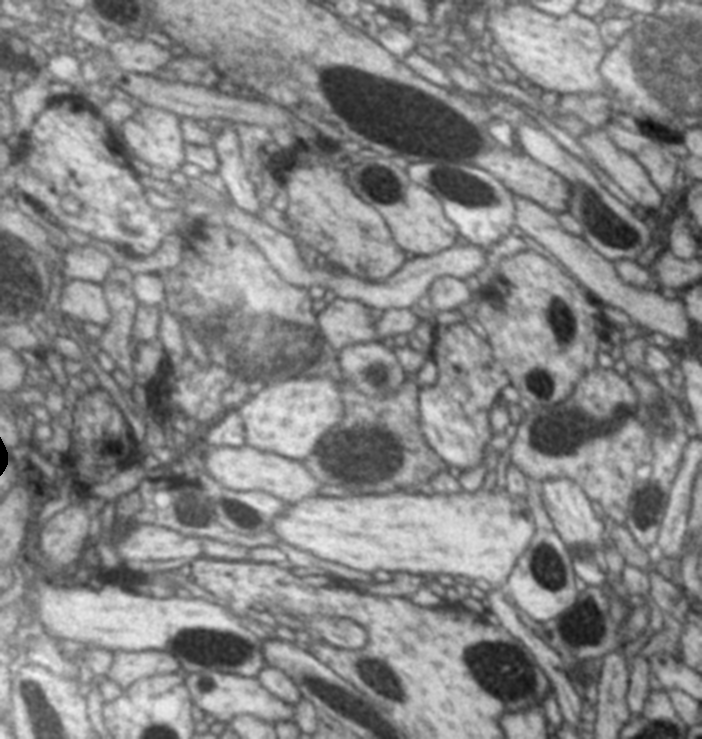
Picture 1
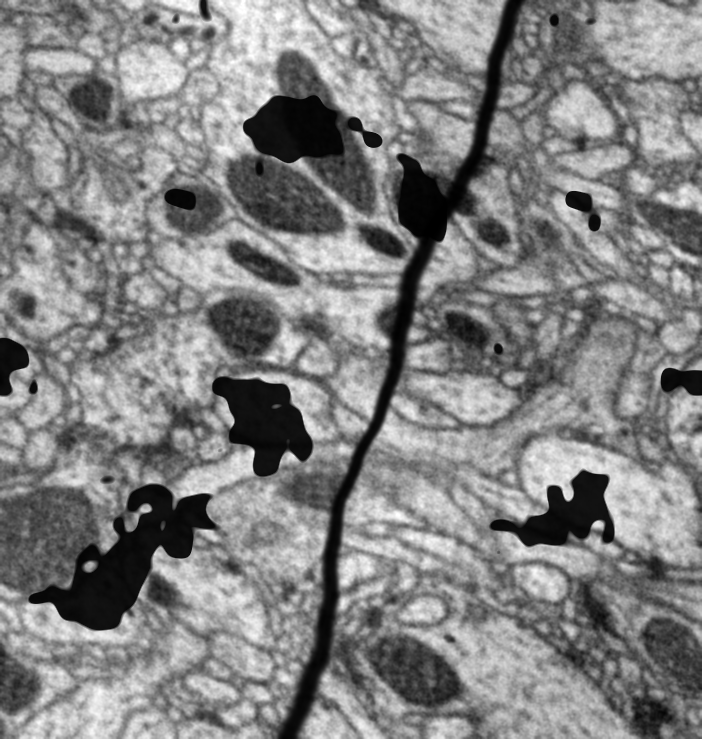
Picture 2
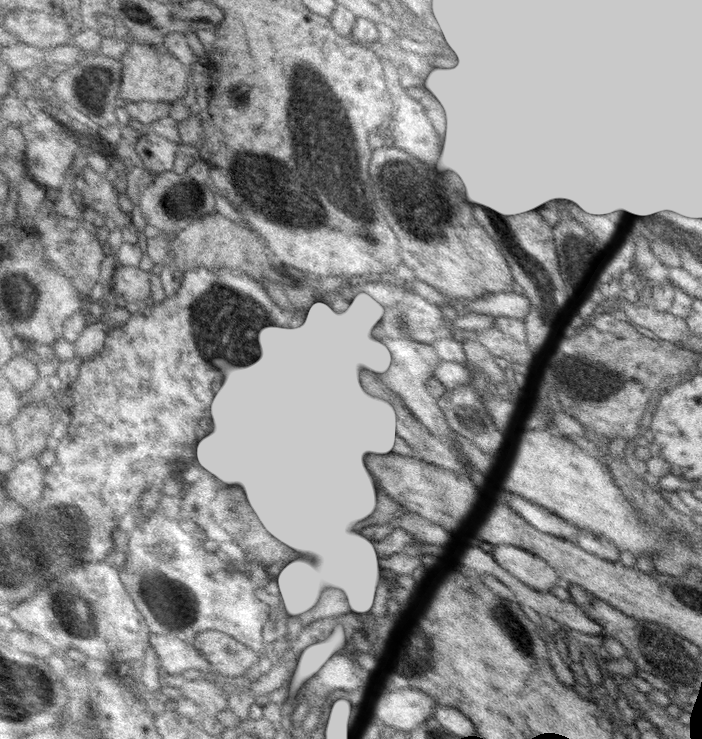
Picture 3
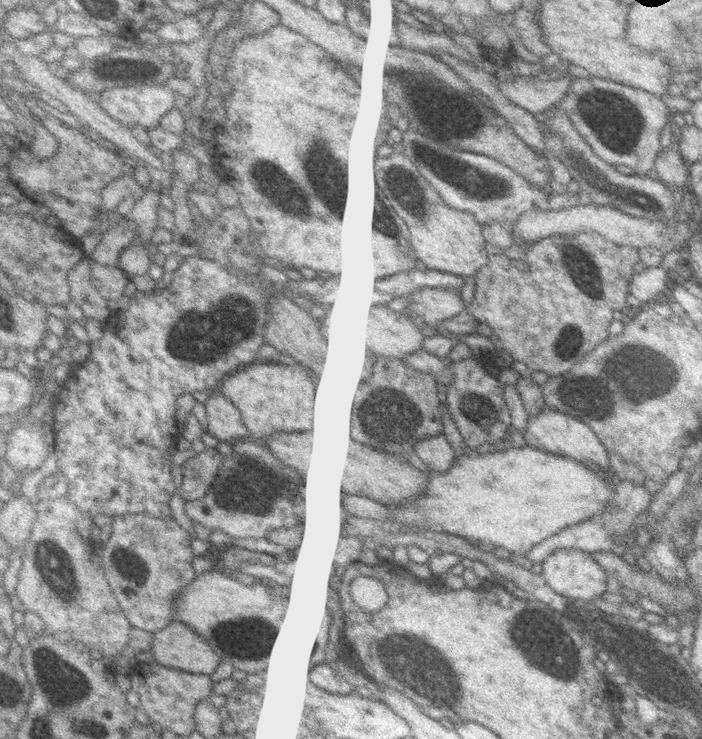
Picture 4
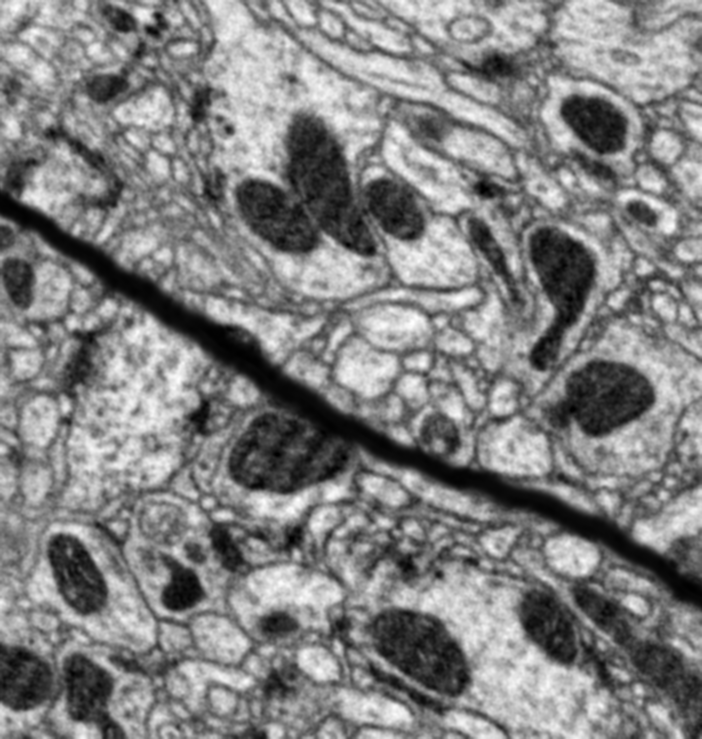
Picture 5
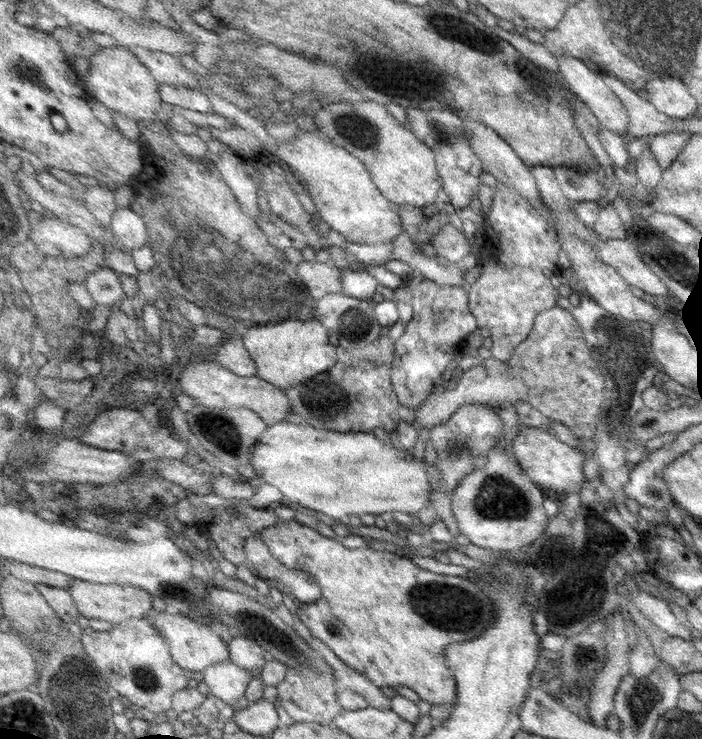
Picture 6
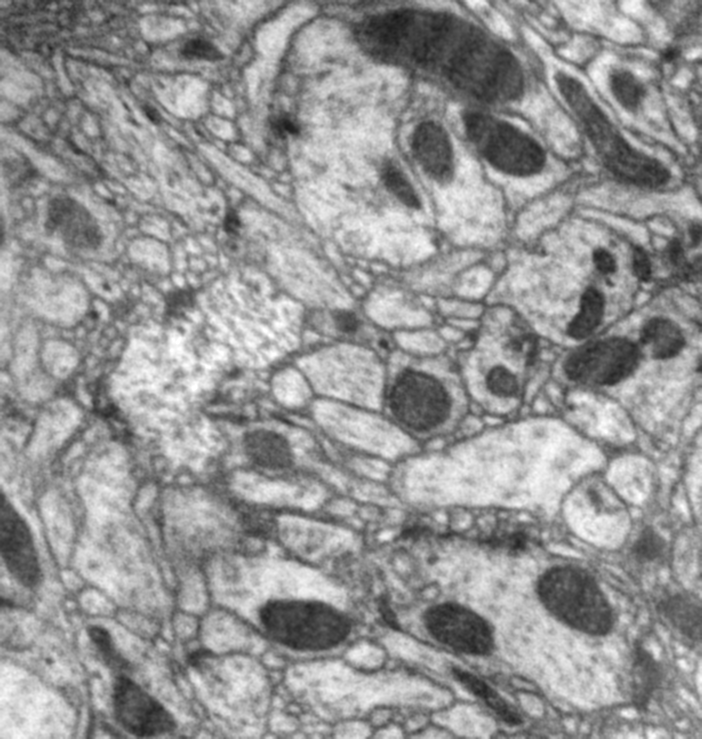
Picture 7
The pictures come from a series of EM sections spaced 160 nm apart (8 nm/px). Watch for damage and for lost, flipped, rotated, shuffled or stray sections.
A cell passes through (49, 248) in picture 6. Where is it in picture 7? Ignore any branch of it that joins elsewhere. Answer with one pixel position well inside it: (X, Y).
(156, 258)

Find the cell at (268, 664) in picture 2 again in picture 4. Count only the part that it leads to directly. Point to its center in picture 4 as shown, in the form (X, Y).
(178, 648)

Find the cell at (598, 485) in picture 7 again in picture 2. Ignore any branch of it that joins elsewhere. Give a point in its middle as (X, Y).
(540, 581)

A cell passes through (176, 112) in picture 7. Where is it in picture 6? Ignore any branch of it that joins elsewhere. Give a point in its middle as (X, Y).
(126, 87)

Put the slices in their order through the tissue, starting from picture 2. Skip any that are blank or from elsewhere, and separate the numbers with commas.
2, 3, 5, 4, 7, 1, 6

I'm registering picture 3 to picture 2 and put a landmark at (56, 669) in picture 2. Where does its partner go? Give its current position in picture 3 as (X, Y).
(47, 675)

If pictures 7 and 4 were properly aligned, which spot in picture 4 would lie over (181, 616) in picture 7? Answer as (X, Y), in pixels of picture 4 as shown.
(123, 630)

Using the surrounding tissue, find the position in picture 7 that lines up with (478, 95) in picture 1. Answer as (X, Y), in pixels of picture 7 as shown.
(514, 29)

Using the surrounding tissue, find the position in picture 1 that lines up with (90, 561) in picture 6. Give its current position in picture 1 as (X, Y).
(113, 630)

